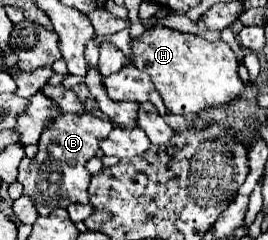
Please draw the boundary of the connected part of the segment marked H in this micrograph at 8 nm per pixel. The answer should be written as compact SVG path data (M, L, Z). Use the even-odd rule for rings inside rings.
M156 24L138 40L132 40L134 66L150 74L164 106L172 114L190 116L208 108L232 104L246 84L238 76L238 60L230 46L222 40L208 42L200 36L178 32L174 28Z

